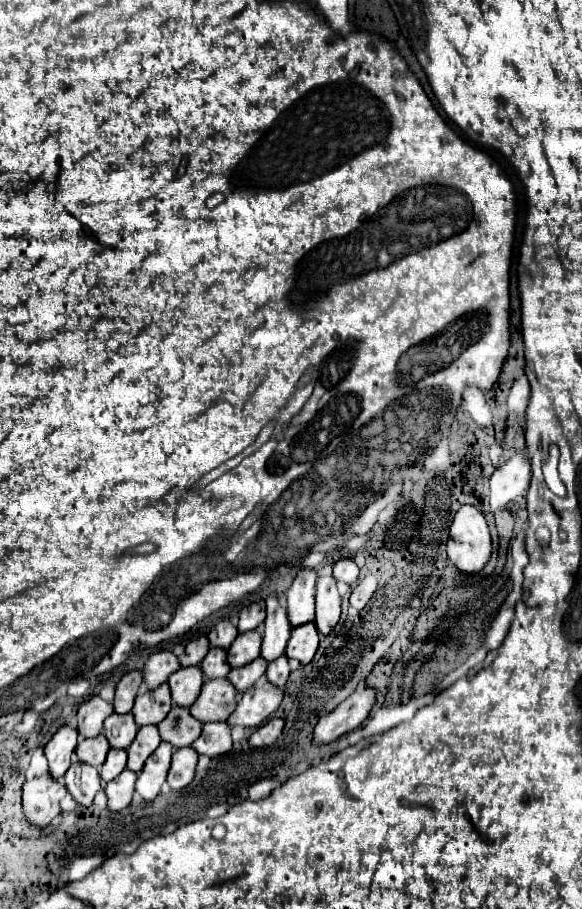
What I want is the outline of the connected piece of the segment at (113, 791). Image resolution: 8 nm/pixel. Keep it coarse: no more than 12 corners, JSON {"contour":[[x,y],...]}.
{"contour":[[122,771],[106,785],[108,809],[122,811],[130,805],[134,771]]}

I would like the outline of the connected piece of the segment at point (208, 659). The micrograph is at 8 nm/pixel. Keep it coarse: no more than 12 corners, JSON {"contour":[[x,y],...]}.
{"contour":[[212,647],[200,669],[206,679],[226,677],[226,651]]}

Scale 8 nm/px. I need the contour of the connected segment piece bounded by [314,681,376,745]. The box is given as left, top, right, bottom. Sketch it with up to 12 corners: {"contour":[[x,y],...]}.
{"contour":[[362,681],[324,715],[314,741],[326,745],[366,721],[376,689]]}

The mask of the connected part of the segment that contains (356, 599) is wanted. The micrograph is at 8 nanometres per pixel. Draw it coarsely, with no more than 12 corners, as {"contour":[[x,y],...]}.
{"contour":[[372,575],[356,585],[350,595],[350,605],[364,609],[376,591]]}

